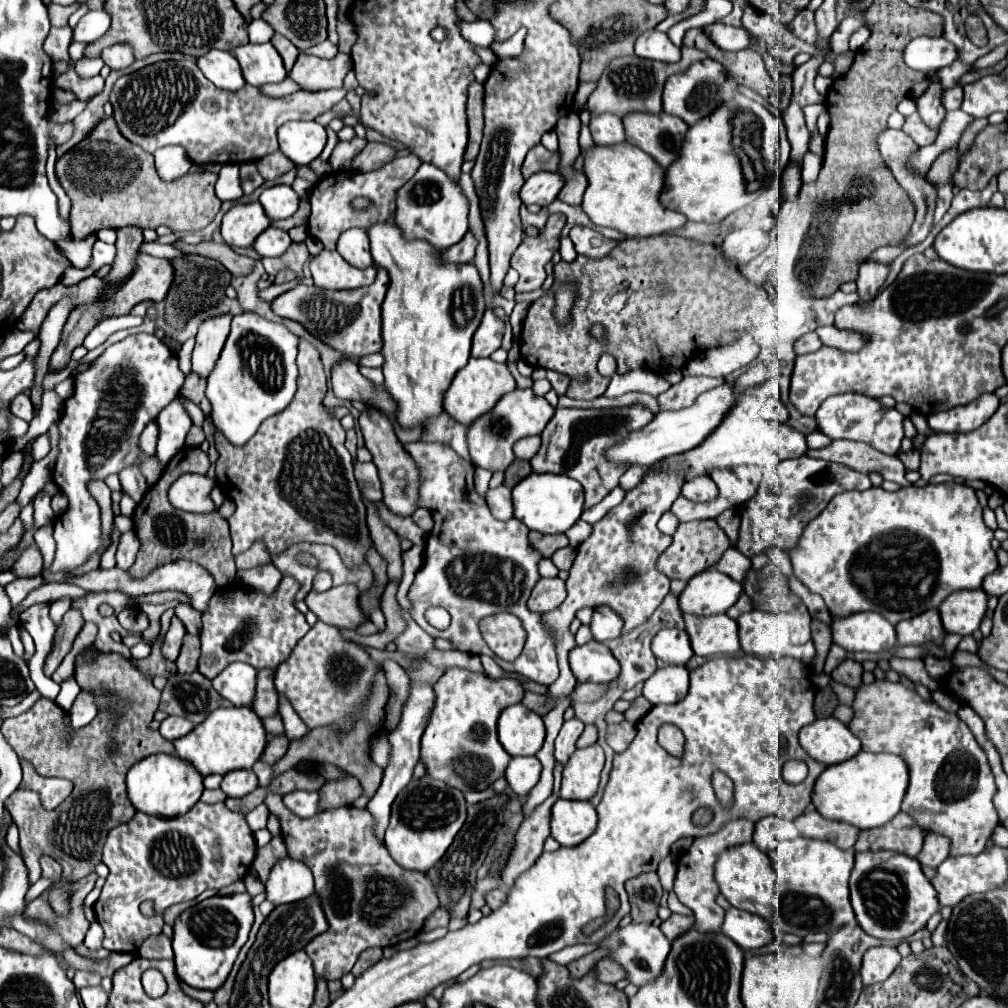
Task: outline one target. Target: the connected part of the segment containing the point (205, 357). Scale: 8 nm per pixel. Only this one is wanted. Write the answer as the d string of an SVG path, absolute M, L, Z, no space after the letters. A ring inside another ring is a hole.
M227 314L227 316L209 318L199 326L199 334L195 338L195 348L191 358L193 372L199 378L207 378L209 372L215 368L215 362L229 334L229 324L231 324L231 316Z

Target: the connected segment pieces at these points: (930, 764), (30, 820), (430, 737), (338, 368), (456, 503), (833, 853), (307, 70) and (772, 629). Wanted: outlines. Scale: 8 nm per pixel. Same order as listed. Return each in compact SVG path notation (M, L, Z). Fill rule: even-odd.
M875 680L873 684L863 686L855 694L853 710L855 710L855 716L849 724L849 730L857 734L865 752L889 752L889 754L901 756L907 762L911 778L909 778L909 788L901 804L901 810L909 812L917 820L921 830L947 836L951 840L949 856L981 854L987 838L999 824L997 810L993 806L993 796L997 788L995 788L991 768L987 764L987 756L977 744L967 724L961 722L957 716L951 716L945 710L941 710L935 702L921 700L917 692L905 688L901 682L895 684L889 680Z
M101 652L95 662L97 690L125 702L121 718L113 718L111 710L101 710L89 726L71 732L71 744L67 744L65 730L70 720L68 712L59 708L53 700L39 698L31 710L17 718L7 718L1 726L1 732L17 756L29 760L39 774L67 778L73 782L73 792L51 812L43 810L35 792L17 790L9 796L9 800L5 800L5 810L19 828L25 856L27 852L49 854L63 866L61 880L69 884L91 874L101 862L101 850L109 830L129 822L135 816L135 808L129 802L125 788L127 770L151 754L173 754L173 744L165 740L159 730L149 728L161 698L161 692L153 686L151 678L143 676L131 660L119 654ZM109 742L115 742L117 746L113 752L109 750Z
M449 668L435 684L435 706L421 738L421 758L427 774L443 780L461 792L485 790L505 774L511 756L497 740L499 714L523 700L523 686L517 680L491 680L461 668Z
M343 358L331 368L331 386L337 398L361 400L383 410L385 414L393 414L397 408L385 388L379 390L371 380L363 378L359 374L359 366L349 358Z
M419 440L407 442L405 450L409 450L409 456L413 456L413 460L417 460L417 468L421 468L419 508L427 508L435 522L425 544L425 564L415 574L415 580L407 592L411 602L411 618L433 638L441 636L449 640L453 650L487 654L495 658L495 654L483 642L477 624L489 614L511 612L521 618L521 624L527 632L525 648L511 664L495 658L497 664L505 672L517 672L537 684L549 686L559 676L555 640L551 632L545 632L541 614L527 610L527 598L541 578L537 564L543 558L529 544L529 528L515 518L501 522L491 516L485 500L477 496L473 488L475 466L463 460L451 446ZM431 606L443 606L451 614L451 624L447 630L437 630L427 624L425 610Z
M795 838L781 842L773 852L769 852L773 870L777 872L777 892L781 900L781 916L793 928L805 932L793 932L797 936L807 936L811 932L835 932L837 928L855 922L851 908L850 891L847 882L853 868L855 852L837 848L825 840Z
M339 52L335 58L325 60L317 56L299 54L289 78L309 92L341 88L345 74L351 70L351 56Z
M751 610L737 618L737 626L741 650L745 654L761 658L781 658L789 654L805 662L815 656L811 640L807 644L791 644L791 629L783 624L783 618L779 618L777 614Z

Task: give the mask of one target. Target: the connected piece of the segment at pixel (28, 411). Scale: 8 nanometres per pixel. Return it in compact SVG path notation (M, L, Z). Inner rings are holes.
M27 394L15 396L15 400L11 402L11 412L13 412L17 418L23 418L25 422L31 422L31 418L33 418L33 404L31 404L29 396L27 396Z

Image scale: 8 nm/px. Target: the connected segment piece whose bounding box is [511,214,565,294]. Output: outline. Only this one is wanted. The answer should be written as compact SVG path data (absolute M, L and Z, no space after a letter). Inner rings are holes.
M551 214L545 230L537 236L525 236L519 248L511 256L511 268L519 272L519 282L515 284L515 292L533 292L541 288L545 282L545 264L551 260L553 252L559 250L561 230L565 226L563 214Z

